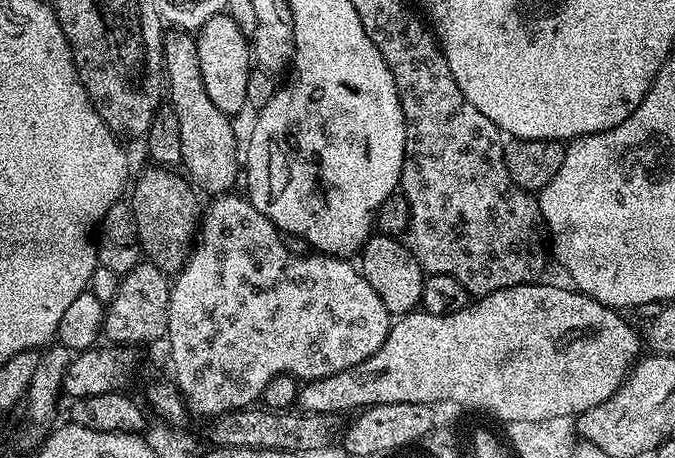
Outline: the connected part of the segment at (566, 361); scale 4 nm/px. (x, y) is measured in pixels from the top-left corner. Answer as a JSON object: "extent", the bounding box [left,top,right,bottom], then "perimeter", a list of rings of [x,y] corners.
{"extent":[298,282,641,426],"perimeter":[[[545,282],[519,284],[502,290],[494,290],[490,294],[473,299],[462,310],[458,310],[458,314],[442,314],[439,316],[423,310],[413,310],[401,315],[393,323],[386,336],[386,342],[382,342],[382,346],[378,346],[378,350],[374,354],[370,354],[370,358],[358,362],[358,366],[350,366],[333,376],[307,381],[299,389],[298,404],[305,413],[340,412],[352,414],[357,410],[372,408],[375,404],[426,404],[437,406],[436,404],[445,400],[448,404],[461,404],[464,408],[477,408],[480,412],[489,412],[490,415],[505,420],[505,425],[508,426],[516,423],[529,426],[534,423],[542,423],[544,419],[561,419],[563,416],[576,418],[579,417],[581,412],[590,410],[594,406],[606,402],[606,398],[613,396],[624,385],[624,379],[632,371],[632,365],[641,359],[641,333],[639,336],[620,316],[623,315],[617,309],[604,307],[603,304],[598,303],[582,291],[560,290]]]}

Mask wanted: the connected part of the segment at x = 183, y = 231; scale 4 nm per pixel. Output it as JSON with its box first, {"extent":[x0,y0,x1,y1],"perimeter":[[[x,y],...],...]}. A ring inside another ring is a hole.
{"extent":[130,166,198,274],"perimeter":[[[148,166],[134,184],[135,180],[130,188],[130,207],[141,253],[163,272],[175,274],[184,267],[198,235],[197,189],[179,171],[159,166]]]}

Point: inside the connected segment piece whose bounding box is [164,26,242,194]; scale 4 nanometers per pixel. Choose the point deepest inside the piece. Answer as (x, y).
(208, 141)

